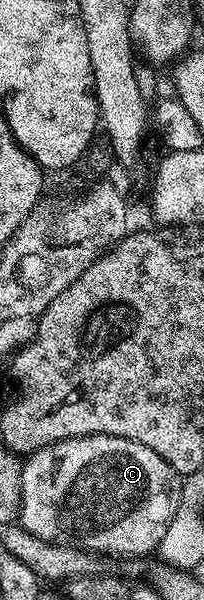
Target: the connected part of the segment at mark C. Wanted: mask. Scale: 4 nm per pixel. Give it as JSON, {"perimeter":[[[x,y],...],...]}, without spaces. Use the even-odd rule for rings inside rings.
{"perimeter":[[[96,435],[91,438],[91,441],[87,441],[85,438],[73,440],[73,443],[67,441],[61,444],[62,456],[59,459],[58,451],[57,446],[35,451],[22,464],[22,498],[17,513],[22,528],[49,543],[81,547],[84,551],[97,553],[103,557],[115,557],[114,555],[118,555],[117,557],[146,557],[149,556],[149,551],[151,553],[157,552],[159,545],[162,543],[162,538],[168,533],[170,522],[174,520],[174,515],[178,512],[180,506],[180,479],[179,476],[174,474],[174,470],[166,464],[165,460],[154,453],[152,449],[136,442],[134,439],[125,439],[116,435]],[[66,507],[68,510],[74,511],[74,515],[66,515]]]}

